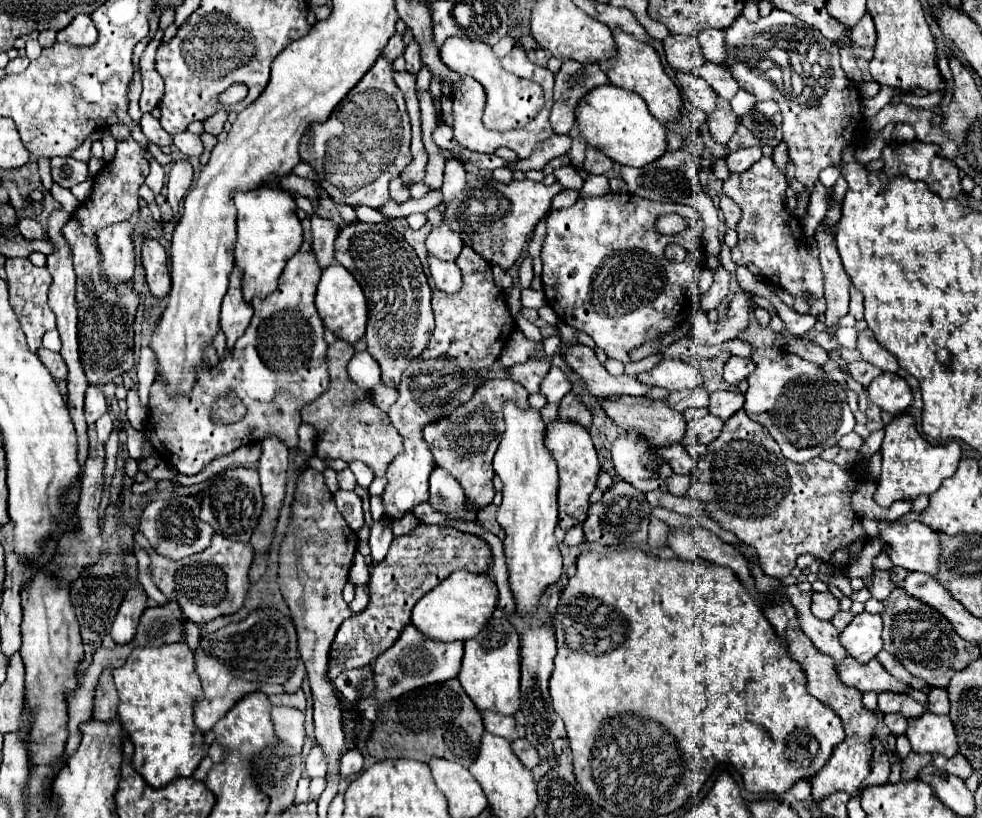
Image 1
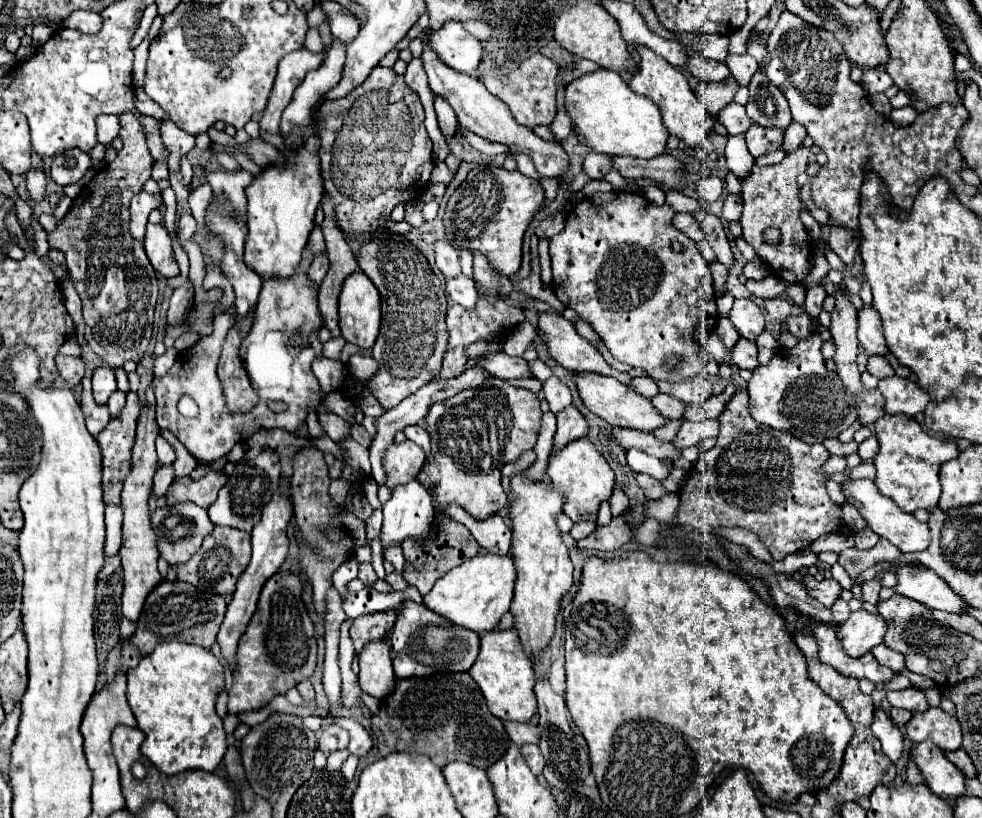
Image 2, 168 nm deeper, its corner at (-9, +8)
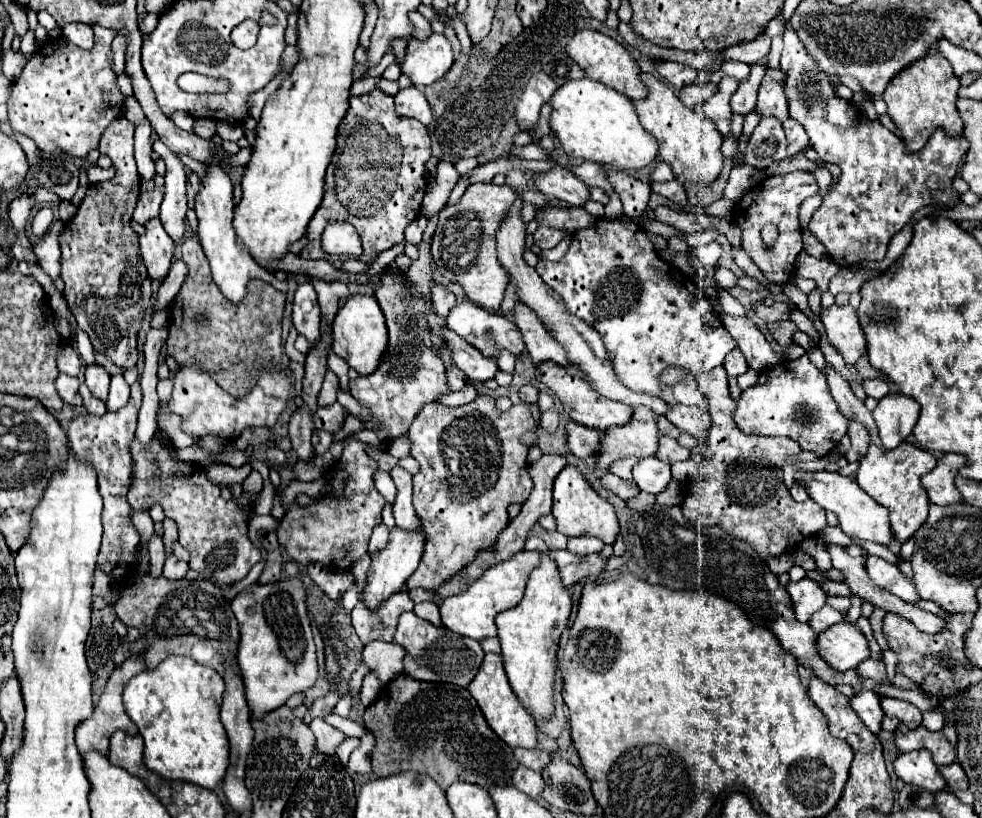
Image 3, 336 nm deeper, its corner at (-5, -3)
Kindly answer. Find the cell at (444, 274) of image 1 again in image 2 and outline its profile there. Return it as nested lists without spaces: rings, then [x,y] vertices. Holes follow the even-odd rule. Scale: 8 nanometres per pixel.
[[[457,275],[457,277],[449,279],[447,281],[447,293],[455,303],[459,303],[459,305],[463,305],[467,309],[475,307],[475,303],[477,303],[475,281],[471,277],[467,277],[467,275]]]

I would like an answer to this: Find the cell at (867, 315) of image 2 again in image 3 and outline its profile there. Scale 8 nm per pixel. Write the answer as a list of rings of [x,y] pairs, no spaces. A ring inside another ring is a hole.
[[[829,306],[819,310],[819,318],[825,326],[829,344],[843,356],[847,366],[853,366],[865,354],[865,334],[859,326],[857,312],[847,306]]]

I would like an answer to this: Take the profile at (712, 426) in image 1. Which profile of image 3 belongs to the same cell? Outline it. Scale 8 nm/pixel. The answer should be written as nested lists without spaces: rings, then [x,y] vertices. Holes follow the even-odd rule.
[[[661,436],[661,440],[659,440],[659,450],[657,450],[655,456],[657,456],[659,460],[667,462],[667,464],[675,464],[675,462],[679,462],[679,460],[687,460],[687,458],[689,458],[689,450],[687,450],[687,448],[681,448],[675,438]]]

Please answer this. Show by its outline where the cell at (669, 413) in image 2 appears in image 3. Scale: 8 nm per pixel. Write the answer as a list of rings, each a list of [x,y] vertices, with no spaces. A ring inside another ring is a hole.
[[[639,406],[633,410],[629,424],[613,426],[603,432],[601,448],[595,456],[595,468],[609,470],[619,458],[649,458],[657,452],[659,430],[655,426],[657,414]]]

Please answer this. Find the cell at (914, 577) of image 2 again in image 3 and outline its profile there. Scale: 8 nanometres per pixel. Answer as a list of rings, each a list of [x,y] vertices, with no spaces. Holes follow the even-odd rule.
[[[867,555],[866,570],[869,578],[875,584],[879,584],[881,588],[887,588],[887,592],[899,596],[901,600],[905,600],[909,604],[915,604],[919,600],[913,580],[907,580],[897,566],[893,566],[877,556]]]

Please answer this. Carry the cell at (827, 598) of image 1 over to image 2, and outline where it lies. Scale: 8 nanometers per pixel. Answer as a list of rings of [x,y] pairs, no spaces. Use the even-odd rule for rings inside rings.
[[[805,575],[803,579],[807,591],[811,597],[815,597],[821,605],[831,607],[839,597],[841,597],[841,585],[835,579],[823,579],[823,581],[815,581],[811,575]]]

